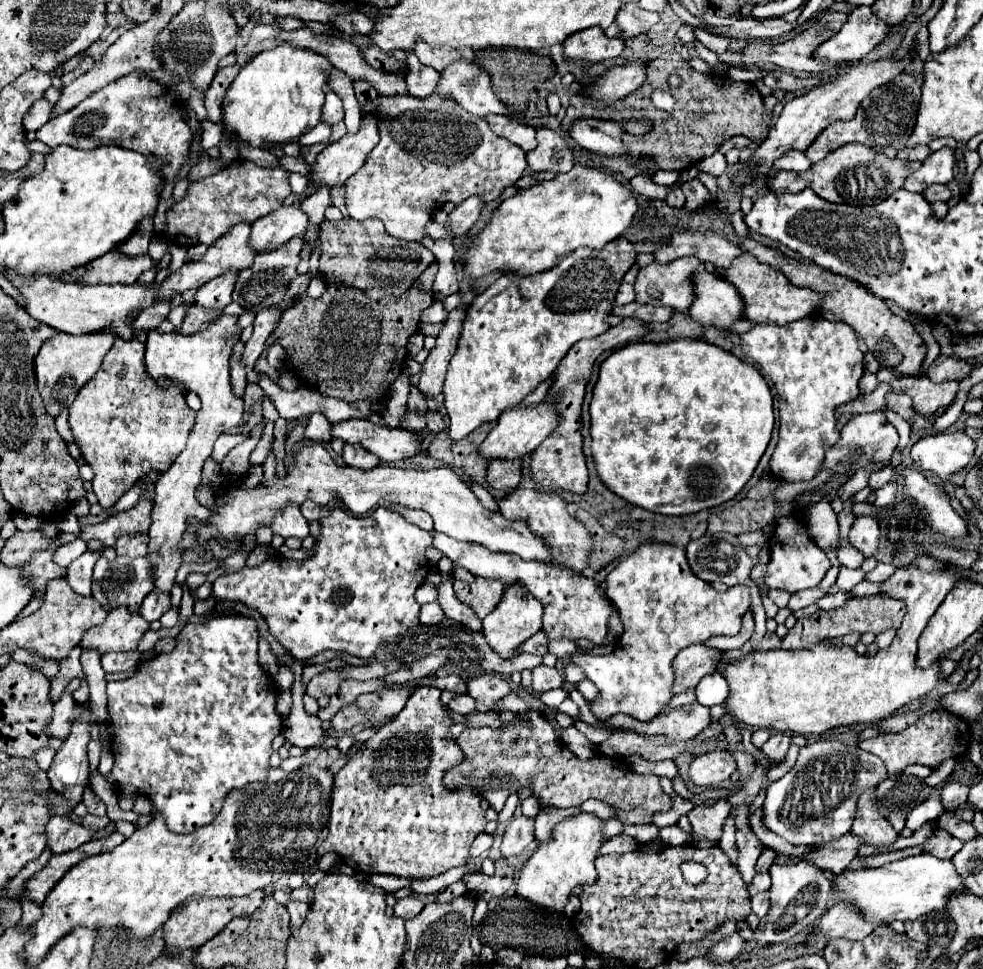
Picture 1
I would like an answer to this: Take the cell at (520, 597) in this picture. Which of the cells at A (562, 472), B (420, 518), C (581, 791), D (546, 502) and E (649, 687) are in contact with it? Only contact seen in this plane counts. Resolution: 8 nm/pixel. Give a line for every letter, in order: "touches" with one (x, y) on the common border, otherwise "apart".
A: apart
B: apart
C: apart
D: apart
E: apart

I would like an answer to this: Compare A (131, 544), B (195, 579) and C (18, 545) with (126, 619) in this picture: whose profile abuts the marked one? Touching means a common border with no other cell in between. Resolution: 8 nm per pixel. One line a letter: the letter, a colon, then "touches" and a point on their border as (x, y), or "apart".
A: apart
B: apart
C: apart

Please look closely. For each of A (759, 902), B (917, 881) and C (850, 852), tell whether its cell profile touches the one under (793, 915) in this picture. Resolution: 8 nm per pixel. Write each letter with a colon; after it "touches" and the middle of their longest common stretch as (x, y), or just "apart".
A: touches (769, 905)
B: touches (835, 890)
C: touches (813, 863)

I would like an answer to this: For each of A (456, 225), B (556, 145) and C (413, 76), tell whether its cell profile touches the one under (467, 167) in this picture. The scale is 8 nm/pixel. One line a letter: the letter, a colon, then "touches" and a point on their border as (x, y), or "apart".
A: touches (472, 196)
B: touches (526, 162)
C: touches (419, 97)

